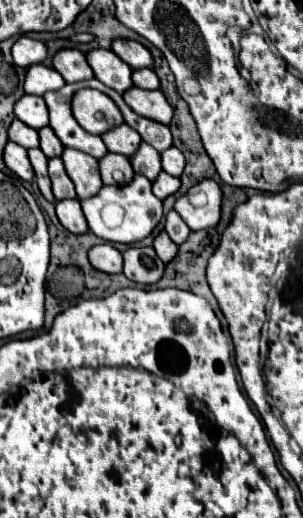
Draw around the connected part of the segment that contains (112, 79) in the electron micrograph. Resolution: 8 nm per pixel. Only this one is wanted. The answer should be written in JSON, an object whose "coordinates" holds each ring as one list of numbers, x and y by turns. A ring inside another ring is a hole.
{"coordinates":[[91,50,87,54,87,62,93,68,95,76,109,88,117,90,119,94,127,92,129,88,133,88,133,68,129,64,125,64,117,54,113,54,113,50]]}

